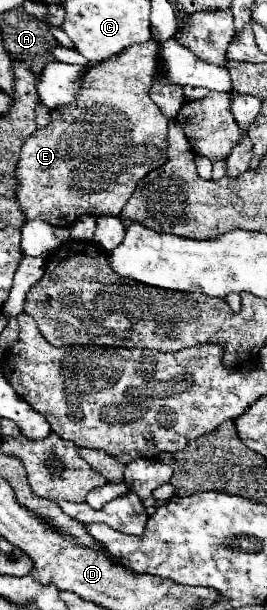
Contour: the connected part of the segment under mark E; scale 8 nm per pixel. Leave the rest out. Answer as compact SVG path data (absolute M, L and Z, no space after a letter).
M150 40L142 46L130 46L114 58L94 64L84 74L82 90L70 106L60 106L50 112L50 124L36 130L20 152L16 168L18 176L18 202L28 220L44 220L54 226L70 228L78 216L106 214L118 216L122 206L132 196L136 184L152 170L164 164L164 150L168 148L166 116L150 102L148 86L154 78L158 56L158 42Z

